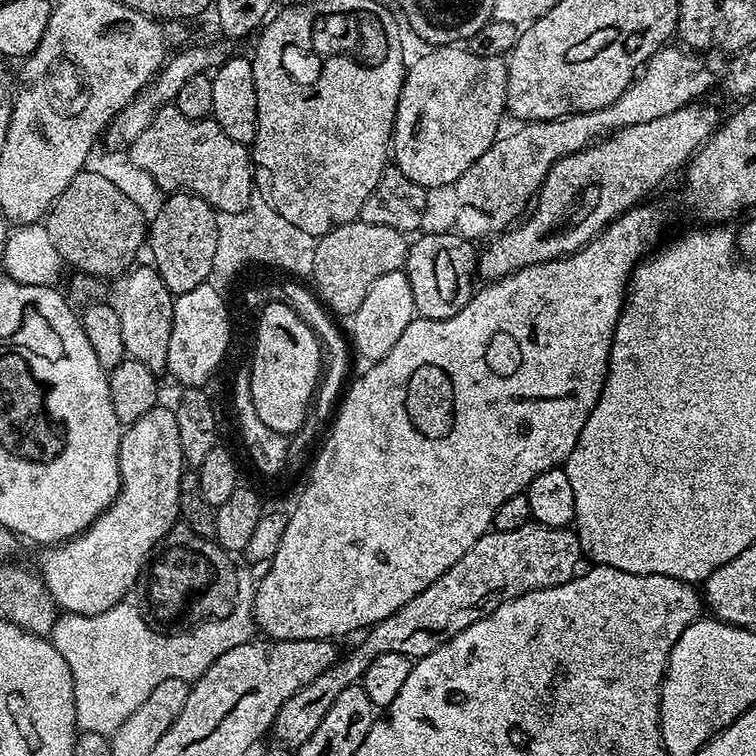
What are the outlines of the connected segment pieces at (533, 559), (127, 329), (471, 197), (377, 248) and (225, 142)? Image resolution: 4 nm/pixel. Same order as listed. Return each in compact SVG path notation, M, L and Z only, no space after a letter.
M529 522L518 526L518 530L485 532L470 550L466 550L466 554L462 554L462 558L458 558L458 562L454 562L454 566L450 566L450 570L446 570L446 574L442 574L442 578L430 582L426 590L410 598L410 602L390 614L390 618L382 618L382 622L372 625L359 637L357 648L337 659L335 664L314 678L310 686L302 686L298 694L286 698L282 710L278 710L274 718L271 735L276 735L280 739L277 741L289 750L300 748L302 742L318 730L322 718L326 718L326 710L334 706L334 698L351 684L360 684L364 671L378 654L402 654L409 658L430 654L466 630L466 626L474 626L474 622L498 610L502 602L510 602L539 588L565 584L577 575L580 560L580 539L571 527L551 528Z
M133 267L115 281L114 307L118 310L118 318L122 318L122 342L125 353L131 359L142 362L142 366L146 366L151 372L160 374L168 367L174 293L168 289L166 282L162 282L155 267L140 267Z
M665 46L655 52L638 78L623 92L624 100L618 98L609 108L574 112L557 120L524 122L519 125L517 132L497 138L490 150L486 150L486 154L482 154L482 158L478 158L478 162L474 162L474 166L470 166L470 170L456 180L455 231L465 240L473 242L508 231L529 211L544 184L546 174L563 156L582 151L603 134L662 118L686 104L699 101L703 97L700 95L712 84L712 72L696 57L699 55L683 47L672 47Z
M352 220L330 230L316 241L310 277L311 283L316 283L315 295L329 313L352 318L378 278L407 265L409 247L409 237L390 226L374 226L370 222Z
M175 103L165 104L157 109L153 120L146 130L139 134L136 141L130 145L130 161L136 167L150 174L159 191L164 194L174 192L190 192L193 196L200 196L217 213L238 214L245 212L254 200L252 195L252 172L254 161L252 153L242 142L234 142L222 126L209 118L206 120L191 120L176 109Z

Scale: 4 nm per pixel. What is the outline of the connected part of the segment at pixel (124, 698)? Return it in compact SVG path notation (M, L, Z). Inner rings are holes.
M241 595L236 601L236 609L226 618L214 620L209 618L205 624L197 624L195 628L177 631L175 634L165 634L157 630L129 602L115 604L110 610L93 616L79 616L73 612L57 615L51 642L66 658L66 666L70 666L70 674L74 682L74 706L76 707L76 726L80 732L93 732L111 737L112 733L150 698L150 690L158 686L158 682L166 682L168 678L195 682L226 650L234 650L234 646L242 646L253 639L257 631L256 622L252 615L252 596Z

